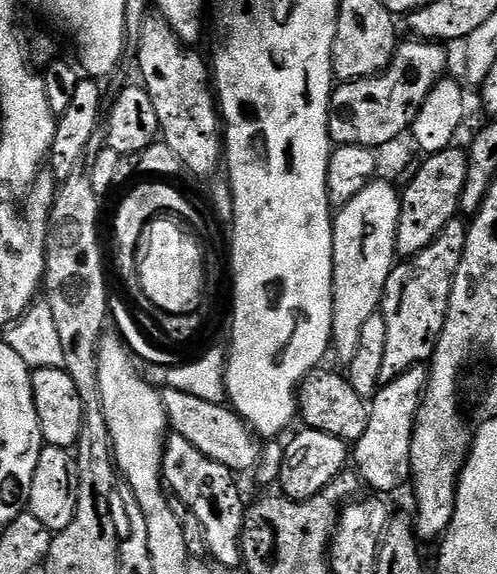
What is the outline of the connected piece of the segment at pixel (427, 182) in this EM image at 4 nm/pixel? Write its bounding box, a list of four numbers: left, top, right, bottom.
[397,147,469,259]

